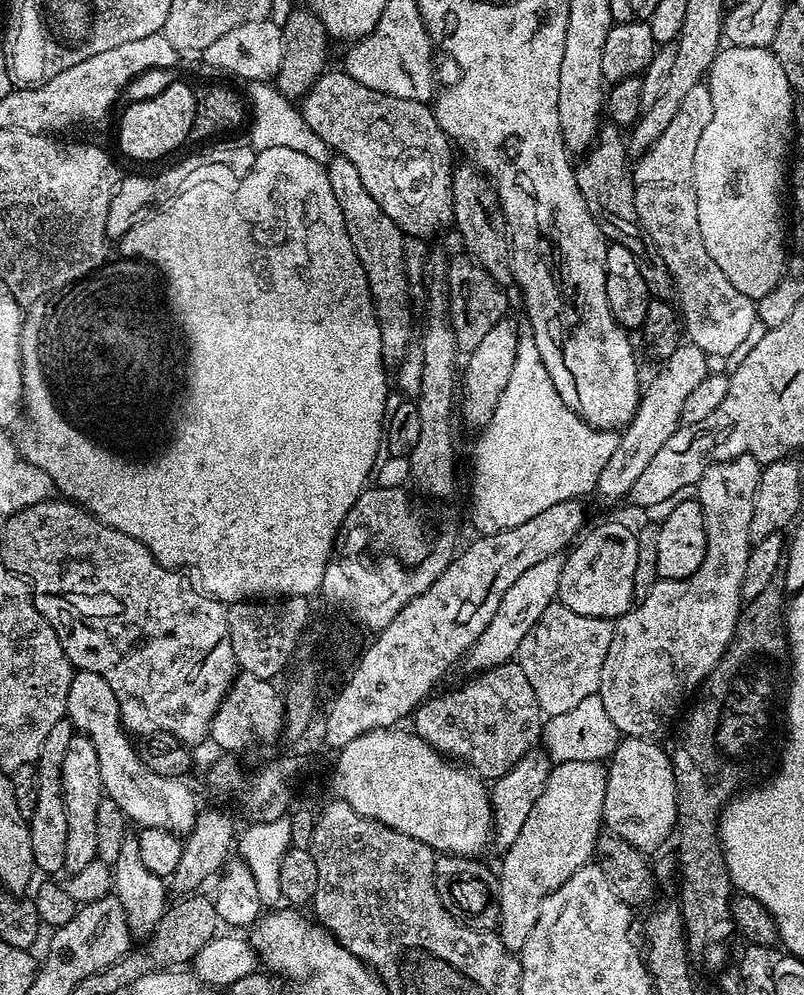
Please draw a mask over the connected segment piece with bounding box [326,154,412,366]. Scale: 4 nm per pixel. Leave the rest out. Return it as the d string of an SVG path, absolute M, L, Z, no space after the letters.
M333 155L326 167L334 198L338 198L338 207L342 210L342 222L346 222L346 234L350 234L350 246L354 246L354 254L358 254L362 270L366 270L366 282L370 286L372 305L382 334L384 363L399 365L410 350L408 343L412 340L412 300L408 297L410 281L404 231L396 225L394 218L387 216L382 206L378 206L378 202L374 202L350 158Z

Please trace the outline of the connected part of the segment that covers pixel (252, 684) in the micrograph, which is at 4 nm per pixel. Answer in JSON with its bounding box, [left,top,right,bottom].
[210,672,285,754]

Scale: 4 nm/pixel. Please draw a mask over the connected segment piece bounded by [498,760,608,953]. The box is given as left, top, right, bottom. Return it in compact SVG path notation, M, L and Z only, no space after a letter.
M599 760L557 763L548 773L546 786L542 794L538 794L538 802L534 802L534 810L530 810L526 823L522 825L522 834L514 838L514 846L503 849L504 861L498 867L498 935L511 952L519 953L520 948L526 946L526 938L530 938L530 930L534 930L534 922L538 922L538 910L544 899L558 890L558 886L562 886L570 874L593 859L596 839L602 834L607 777L608 769Z

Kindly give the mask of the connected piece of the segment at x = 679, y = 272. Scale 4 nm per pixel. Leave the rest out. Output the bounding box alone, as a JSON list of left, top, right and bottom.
[630,82,758,358]

